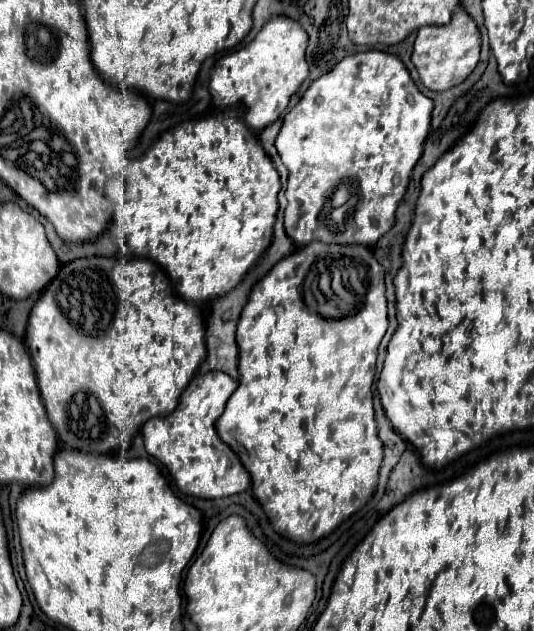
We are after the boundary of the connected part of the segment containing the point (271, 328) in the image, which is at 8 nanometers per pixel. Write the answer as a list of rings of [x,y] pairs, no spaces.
[[[307,244],[299,248],[291,256],[277,262],[271,272],[259,280],[245,304],[239,324],[237,324],[237,346],[239,346],[239,386],[231,394],[225,412],[217,418],[217,434],[219,438],[239,456],[241,464],[251,474],[253,496],[261,504],[275,532],[283,538],[297,544],[311,544],[331,534],[343,520],[347,520],[353,512],[363,508],[373,496],[379,482],[379,468],[383,462],[383,442],[377,436],[377,422],[373,412],[373,376],[377,362],[377,348],[381,338],[387,332],[387,300],[385,300],[385,284],[383,284],[383,268],[373,258],[369,248],[351,246],[343,248],[337,244]]]

